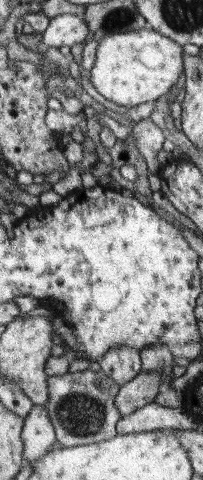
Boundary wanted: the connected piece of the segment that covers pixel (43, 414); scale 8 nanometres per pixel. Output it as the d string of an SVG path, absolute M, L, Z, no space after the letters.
M33 405L25 417L25 425L22 428L22 443L26 447L25 451L22 451L22 458L25 463L34 464L46 456L56 441L54 425L45 406Z

